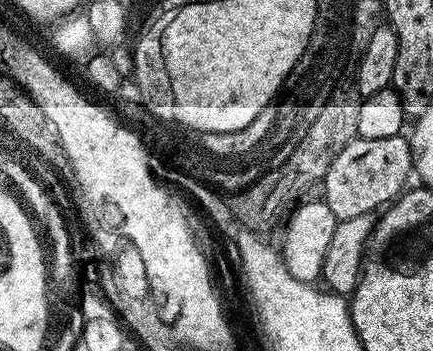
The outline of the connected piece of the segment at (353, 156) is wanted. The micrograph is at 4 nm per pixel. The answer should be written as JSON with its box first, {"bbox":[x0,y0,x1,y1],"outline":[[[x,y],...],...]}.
{"bbox":[322,134,413,221],"outline":[[[403,134],[373,139],[357,137],[332,162],[322,180],[322,199],[330,205],[338,221],[372,215],[399,199],[406,187],[404,182],[413,175],[412,144]]]}

